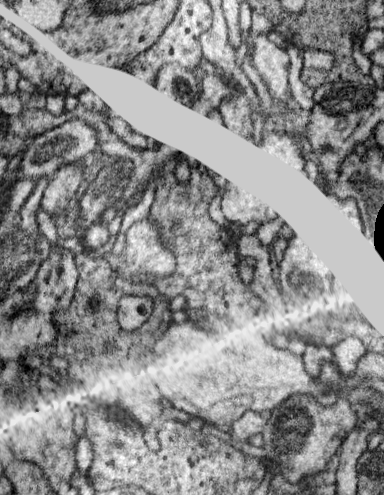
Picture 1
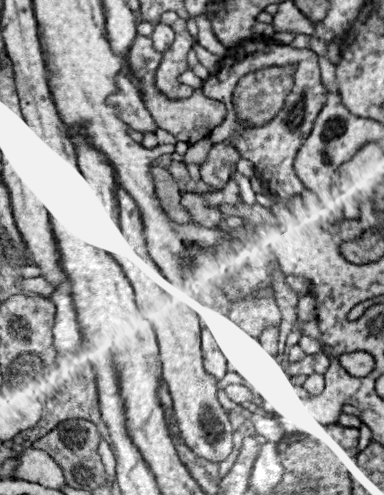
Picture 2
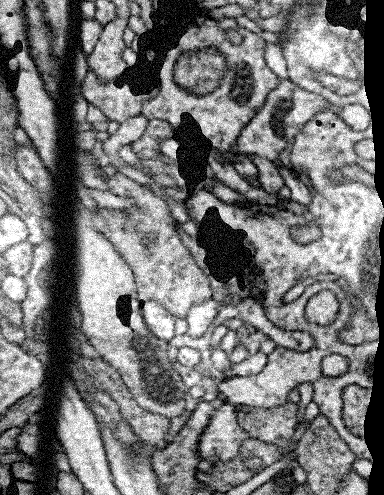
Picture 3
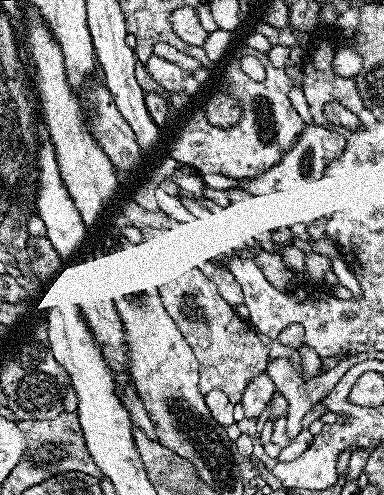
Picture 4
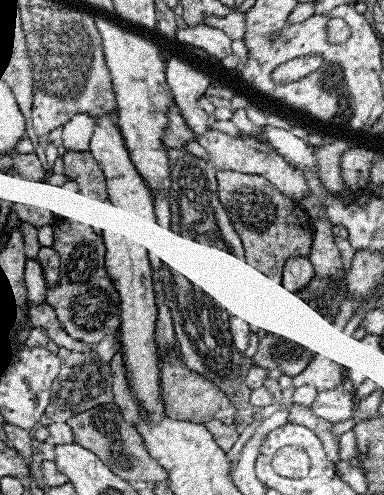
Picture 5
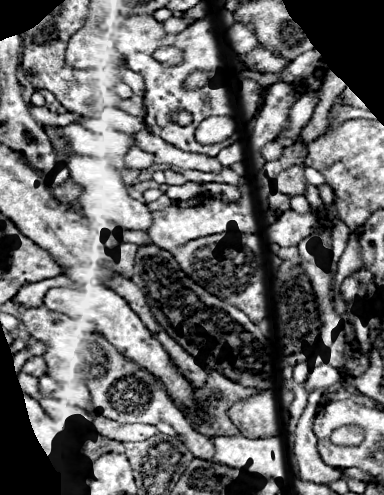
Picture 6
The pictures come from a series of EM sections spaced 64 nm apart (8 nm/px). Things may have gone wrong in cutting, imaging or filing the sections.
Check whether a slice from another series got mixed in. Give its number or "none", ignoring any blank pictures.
1

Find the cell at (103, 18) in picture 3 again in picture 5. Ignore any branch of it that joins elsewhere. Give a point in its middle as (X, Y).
(212, 40)

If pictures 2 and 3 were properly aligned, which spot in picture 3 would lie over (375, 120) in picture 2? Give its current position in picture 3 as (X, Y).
(328, 98)

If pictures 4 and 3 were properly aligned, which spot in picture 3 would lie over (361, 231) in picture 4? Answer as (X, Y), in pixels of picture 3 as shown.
(322, 155)

